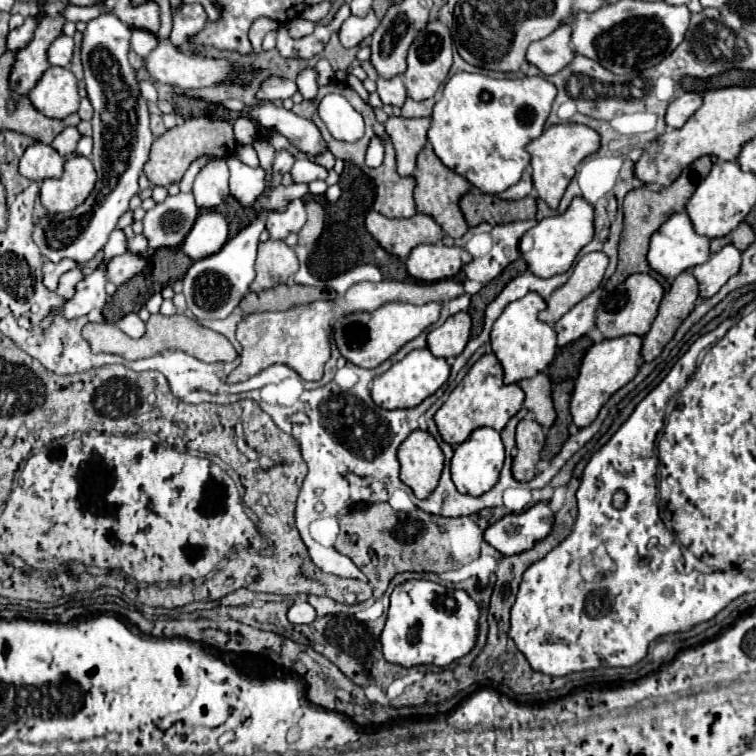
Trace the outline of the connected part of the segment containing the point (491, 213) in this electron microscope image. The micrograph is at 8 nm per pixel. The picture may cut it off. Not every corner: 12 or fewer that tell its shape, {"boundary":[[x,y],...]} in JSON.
{"boundary":[[473,189],[461,199],[469,227],[535,219],[535,197],[503,201]]}

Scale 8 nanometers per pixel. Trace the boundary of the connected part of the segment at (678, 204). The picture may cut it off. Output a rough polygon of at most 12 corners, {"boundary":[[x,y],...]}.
{"boundary":[[717,157],[697,159],[673,185],[645,187],[623,201],[625,229],[615,289],[633,273],[649,273],[649,237],[685,209]]}

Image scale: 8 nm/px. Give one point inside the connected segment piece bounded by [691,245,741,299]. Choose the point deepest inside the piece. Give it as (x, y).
(712, 275)

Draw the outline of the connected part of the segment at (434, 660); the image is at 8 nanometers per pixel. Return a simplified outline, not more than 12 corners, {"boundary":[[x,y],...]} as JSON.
{"boundary":[[425,579],[395,587],[389,663],[445,667],[475,647],[479,607]]}

